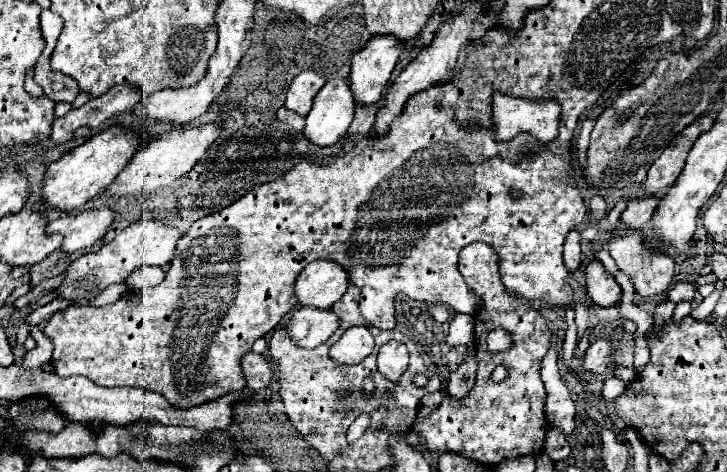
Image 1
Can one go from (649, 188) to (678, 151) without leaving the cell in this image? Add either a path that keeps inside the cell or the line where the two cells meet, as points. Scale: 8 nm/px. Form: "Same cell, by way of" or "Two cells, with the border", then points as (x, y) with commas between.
Same cell, by way of (662, 184)

